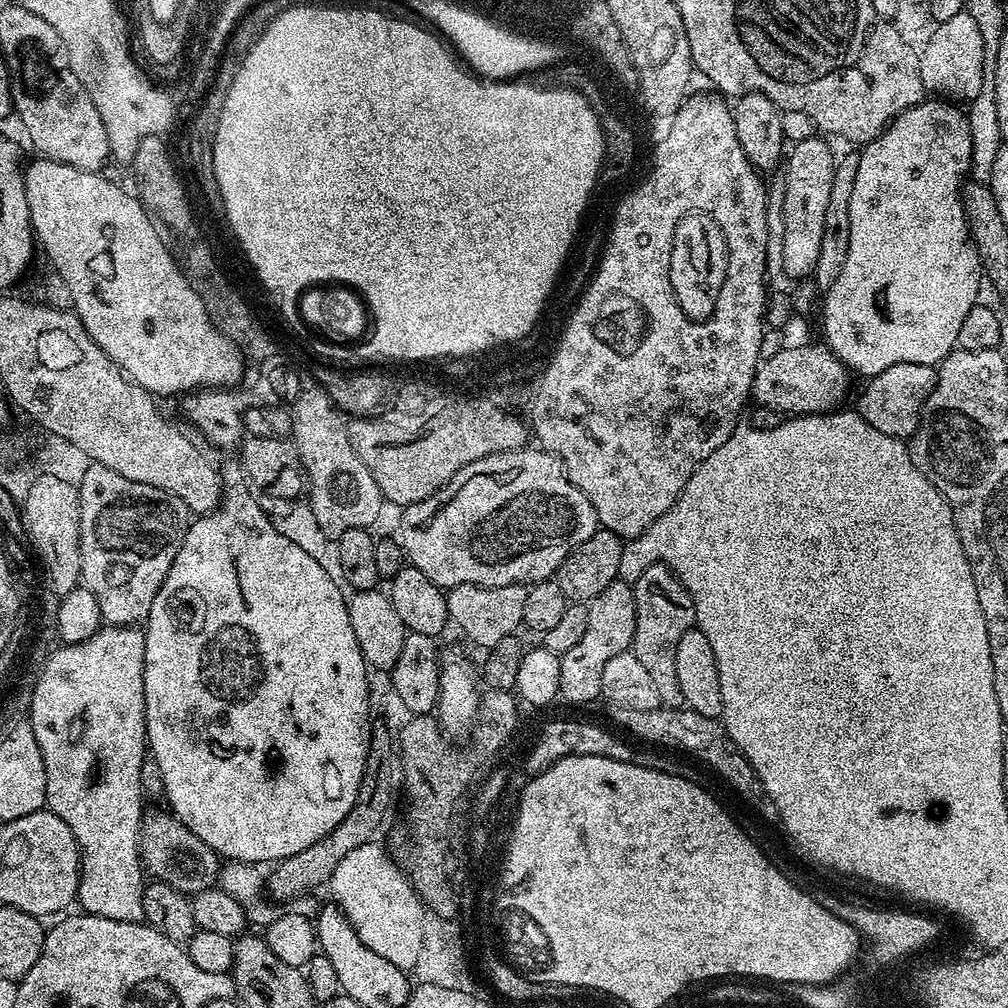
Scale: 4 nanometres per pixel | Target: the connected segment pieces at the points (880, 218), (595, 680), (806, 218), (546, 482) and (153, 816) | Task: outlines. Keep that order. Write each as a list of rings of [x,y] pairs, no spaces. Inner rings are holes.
[[[928,98],[914,107],[906,109],[896,117],[876,140],[863,145],[861,162],[854,179],[854,190],[850,201],[850,248],[847,251],[846,262],[839,271],[834,284],[823,293],[822,310],[824,306],[824,336],[827,347],[853,373],[863,378],[871,378],[882,374],[882,370],[890,370],[890,366],[898,366],[898,362],[918,362],[919,364],[939,365],[956,348],[958,329],[966,319],[966,314],[981,299],[980,280],[982,281],[982,265],[980,255],[974,246],[972,236],[968,232],[968,220],[964,216],[964,201],[962,199],[962,183],[960,179],[972,167],[972,143],[970,142],[970,126],[967,115],[960,112],[955,103],[945,102],[940,98]]]
[[[617,578],[602,590],[593,600],[587,601],[590,622],[586,626],[586,634],[570,650],[559,653],[560,658],[560,695],[561,701],[565,700],[568,704],[588,704],[591,700],[599,701],[601,699],[600,691],[602,690],[602,669],[614,654],[622,654],[629,651],[632,647],[634,638],[634,622],[636,621],[636,603],[632,593],[632,584],[627,580]]]
[[[819,135],[811,136],[810,138],[806,138],[802,142],[798,142],[797,144],[792,144],[790,151],[787,153],[786,162],[788,160],[788,165],[785,166],[784,171],[782,171],[782,177],[785,180],[785,206],[784,206],[784,216],[785,216],[785,226],[786,226],[786,236],[783,239],[783,265],[785,267],[785,272],[789,278],[793,281],[799,282],[805,278],[811,277],[815,270],[815,263],[818,262],[818,250],[821,249],[821,241],[822,241],[822,230],[825,225],[825,215],[826,215],[826,204],[827,199],[830,198],[830,186],[833,185],[834,179],[834,168],[837,159],[837,153],[834,151],[832,153],[832,148],[827,144],[829,141],[827,139],[821,138]]]
[[[525,446],[513,452],[495,452],[486,458],[478,458],[474,462],[470,462],[470,466],[462,466],[462,470],[458,470],[458,474],[454,474],[454,478],[446,481],[437,492],[430,494],[428,498],[422,498],[422,502],[403,505],[401,512],[404,513],[400,516],[398,539],[404,548],[407,563],[411,567],[422,570],[422,574],[426,574],[426,578],[430,578],[430,582],[434,582],[445,590],[463,584],[477,584],[487,588],[510,586],[511,584],[527,585],[529,582],[555,577],[556,572],[560,569],[560,563],[569,556],[573,548],[586,542],[586,538],[590,538],[598,530],[598,521],[594,514],[594,506],[590,506],[590,498],[586,498],[586,494],[582,494],[582,490],[578,490],[578,486],[574,486],[570,482],[570,478],[564,473],[564,464],[557,456],[536,446]]]
[[[158,810],[147,813],[141,823],[140,831],[140,863],[149,877],[155,878],[159,883],[174,886],[174,890],[185,894],[198,893],[198,886],[206,890],[206,882],[214,874],[214,858],[217,856],[213,849],[206,850],[206,842],[198,838],[189,829],[182,830],[184,823],[172,815],[171,811]],[[172,816],[172,822],[178,822],[176,834],[172,834],[174,826],[166,818]]]

